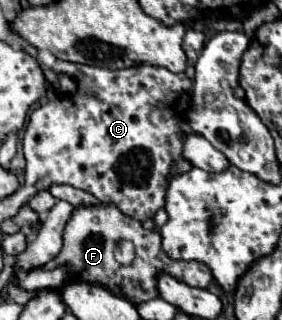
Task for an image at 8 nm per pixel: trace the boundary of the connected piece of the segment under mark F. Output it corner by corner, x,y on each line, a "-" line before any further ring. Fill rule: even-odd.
115,204
77,206
73,210
71,220
65,226
61,254
53,258
49,264
45,264
43,268
51,270
61,264
67,264
71,268
71,274
69,274
71,280
87,280
87,282
103,284
113,294
123,296
135,304
159,296
157,272
169,272
177,280
195,288
207,288
211,282
211,272
205,264
169,260
169,256
161,252
161,234
157,230
145,230
139,220
125,216
-
119,240
131,240
135,244
135,260
131,262
131,266
121,266
115,260
115,246

